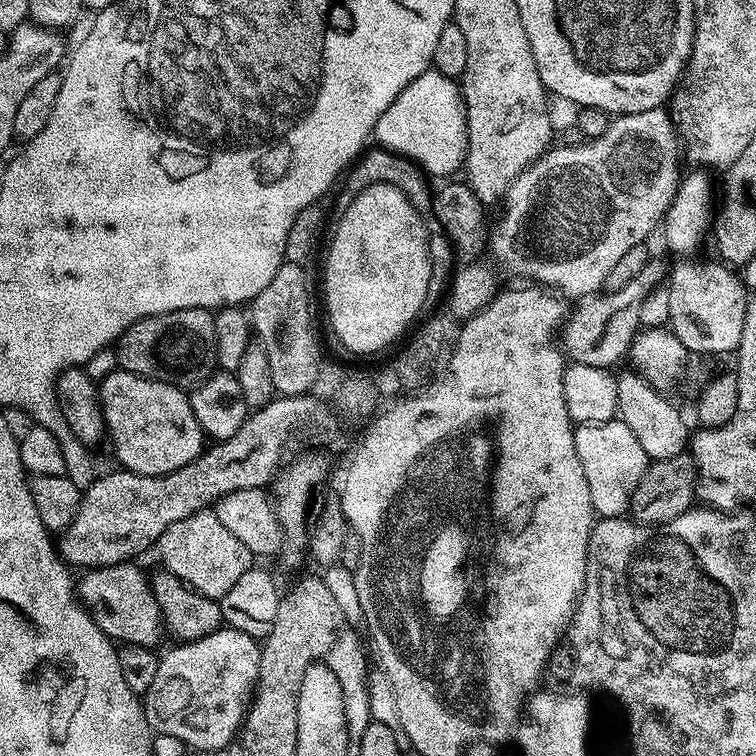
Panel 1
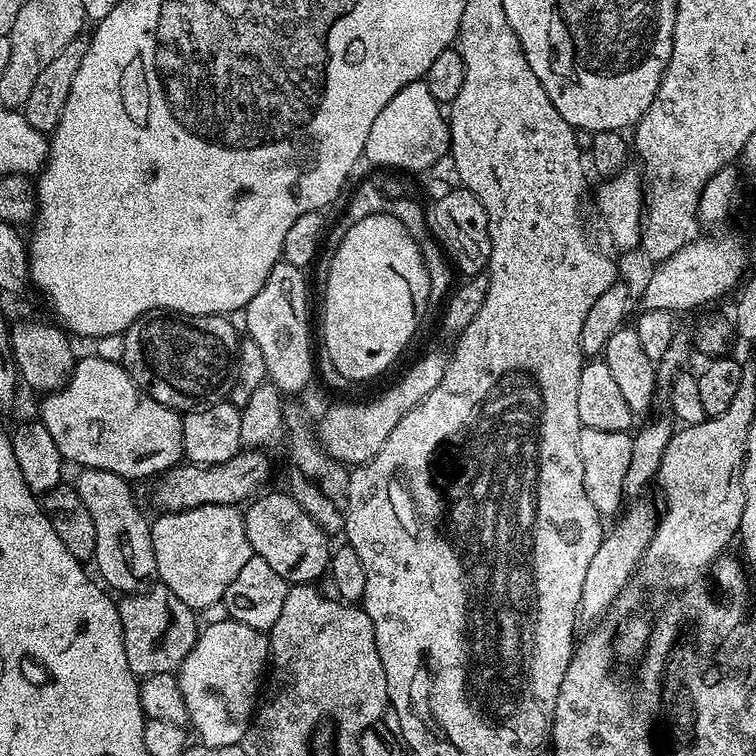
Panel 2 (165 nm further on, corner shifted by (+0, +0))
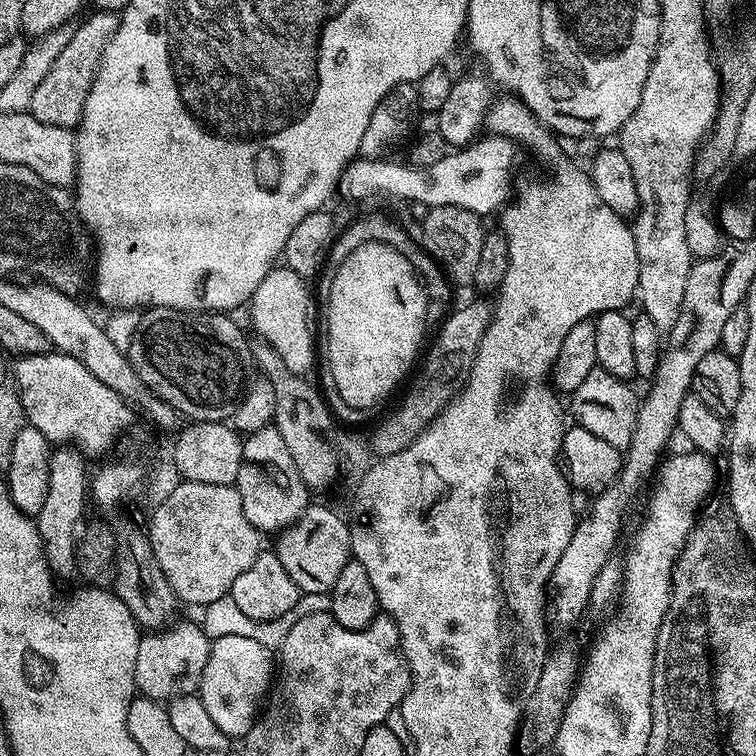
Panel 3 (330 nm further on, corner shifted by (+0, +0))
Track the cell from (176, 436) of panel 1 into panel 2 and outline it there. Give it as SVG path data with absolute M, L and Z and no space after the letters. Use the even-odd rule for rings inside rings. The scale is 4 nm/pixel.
M93 354L77 359L72 375L58 392L49 392L40 404L38 419L50 430L50 438L54 438L54 446L58 446L61 457L65 461L80 464L81 469L97 468L110 470L129 481L137 482L143 476L159 477L181 463L184 454L184 421L181 413L174 408L162 406L154 398L150 398L134 383L124 369L123 363L104 361Z

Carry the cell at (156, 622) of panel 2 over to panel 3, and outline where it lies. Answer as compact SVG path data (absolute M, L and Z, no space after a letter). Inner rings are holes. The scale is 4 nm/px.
M175 623L168 629L141 635L138 662L134 662L134 678L139 695L167 702L180 696L193 695L202 682L202 670L210 658L212 640L199 623Z

